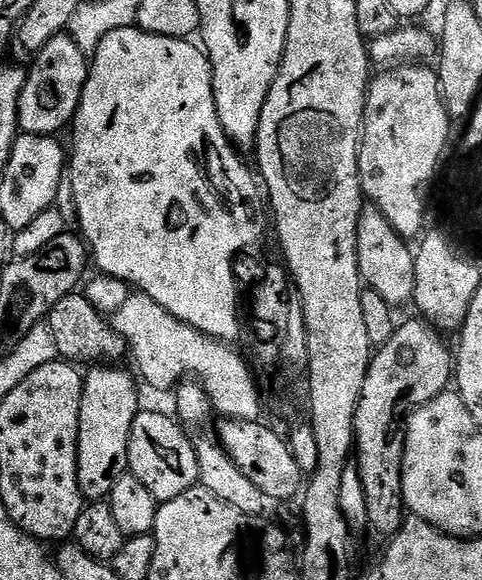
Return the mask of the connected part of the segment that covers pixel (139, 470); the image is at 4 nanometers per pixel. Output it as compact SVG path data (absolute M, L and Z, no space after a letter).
M142 411L134 419L128 448L128 473L154 495L157 503L178 499L182 491L190 491L200 479L198 455L193 438L184 434L184 429L172 417L164 413Z

